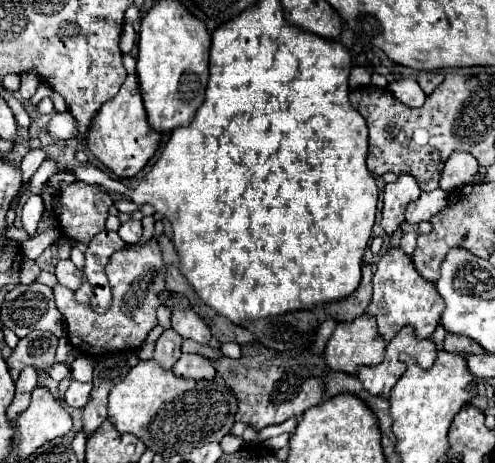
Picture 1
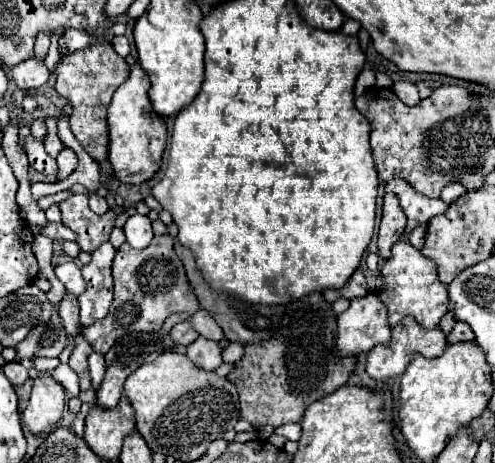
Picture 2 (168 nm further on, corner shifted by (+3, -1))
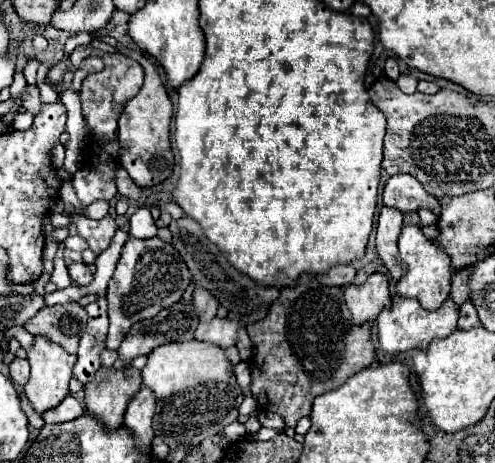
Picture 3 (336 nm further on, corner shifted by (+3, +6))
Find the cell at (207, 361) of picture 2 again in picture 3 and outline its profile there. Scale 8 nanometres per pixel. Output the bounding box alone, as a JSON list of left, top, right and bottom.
[195,318,239,348]

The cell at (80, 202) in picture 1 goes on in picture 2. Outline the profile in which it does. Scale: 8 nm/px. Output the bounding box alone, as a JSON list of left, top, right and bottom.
[59,193,115,251]

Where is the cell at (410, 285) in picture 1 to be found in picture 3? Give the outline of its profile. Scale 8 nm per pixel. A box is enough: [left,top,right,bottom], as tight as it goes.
[395,224,453,310]

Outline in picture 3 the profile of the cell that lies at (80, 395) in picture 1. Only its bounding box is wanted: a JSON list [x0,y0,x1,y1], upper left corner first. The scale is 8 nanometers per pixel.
[41,396,85,424]

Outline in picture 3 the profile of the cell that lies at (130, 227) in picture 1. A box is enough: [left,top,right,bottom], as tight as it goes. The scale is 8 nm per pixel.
[129,208,157,240]

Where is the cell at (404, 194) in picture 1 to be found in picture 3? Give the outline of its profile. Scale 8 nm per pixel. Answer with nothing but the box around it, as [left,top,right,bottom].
[377,206,407,282]

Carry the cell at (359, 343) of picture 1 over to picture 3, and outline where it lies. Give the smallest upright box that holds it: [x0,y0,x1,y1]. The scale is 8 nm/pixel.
[345,272,391,324]

